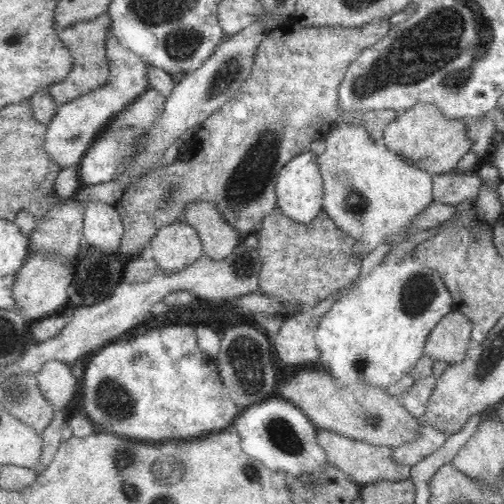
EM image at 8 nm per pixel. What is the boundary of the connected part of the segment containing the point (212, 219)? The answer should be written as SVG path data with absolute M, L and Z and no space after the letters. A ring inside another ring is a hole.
M192 203L185 211L184 222L198 232L203 253L212 260L224 260L241 244L243 238L226 221L216 204Z

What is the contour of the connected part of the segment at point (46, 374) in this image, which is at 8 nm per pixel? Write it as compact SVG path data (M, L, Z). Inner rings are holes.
M50 360L36 377L41 393L56 411L74 404L72 398L79 390L80 381L72 374L70 365L59 360Z

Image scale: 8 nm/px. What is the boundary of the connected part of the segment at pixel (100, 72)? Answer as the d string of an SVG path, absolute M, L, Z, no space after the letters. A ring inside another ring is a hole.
M107 12L98 18L77 22L68 28L60 29L57 32L58 38L65 44L74 59L72 68L64 80L52 84L48 88L49 95L54 102L62 105L77 99L83 94L89 93L96 88L106 84L109 75L108 57L106 52L106 33L110 31L112 19Z

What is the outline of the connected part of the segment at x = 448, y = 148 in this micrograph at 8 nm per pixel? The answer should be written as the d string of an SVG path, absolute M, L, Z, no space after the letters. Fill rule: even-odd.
M424 103L414 104L414 108L398 115L396 120L386 126L381 143L433 177L454 172L456 164L466 152L471 152L472 146L467 137L467 125L456 118L446 118L437 106Z

